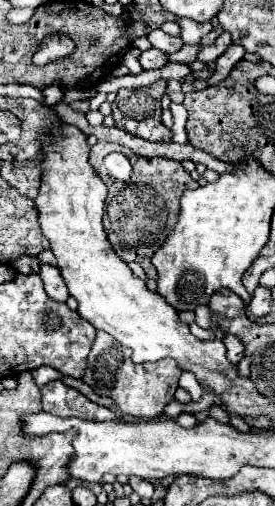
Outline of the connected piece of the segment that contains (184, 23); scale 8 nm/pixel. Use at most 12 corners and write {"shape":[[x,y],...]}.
{"shape":[[181,18],[181,40],[199,44],[211,32],[211,22],[193,22]]}

